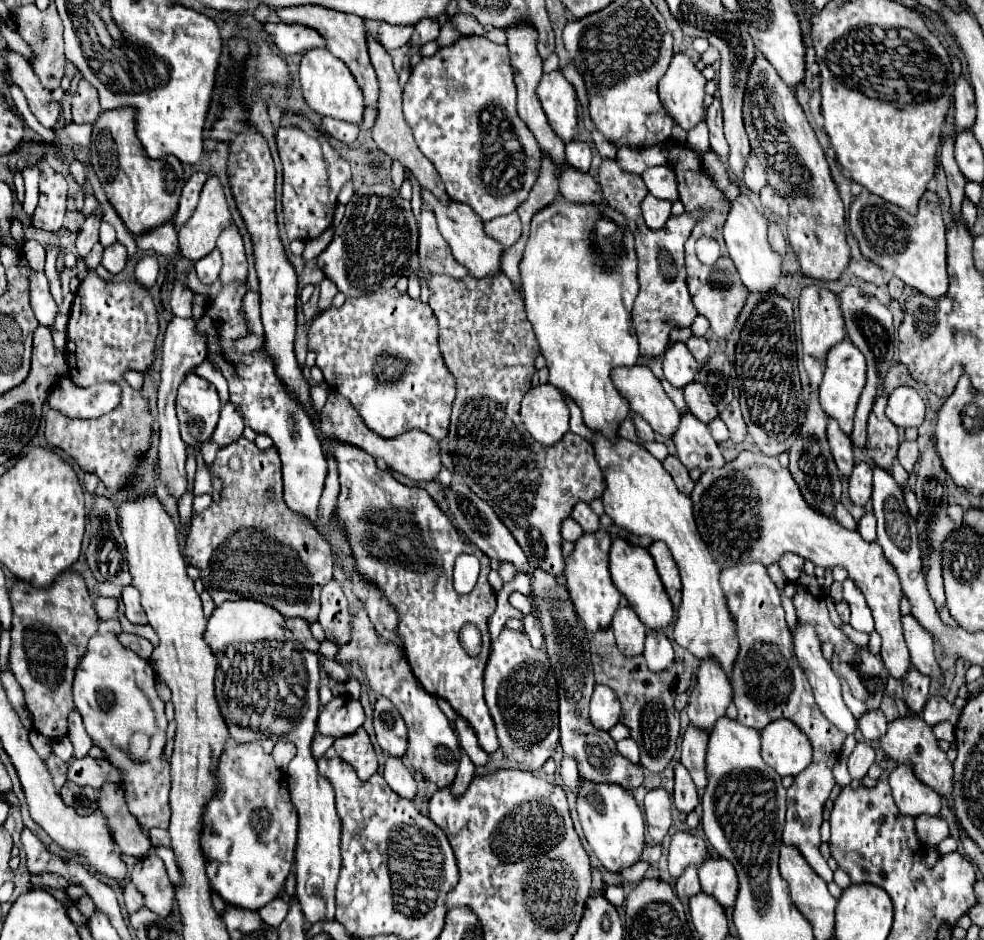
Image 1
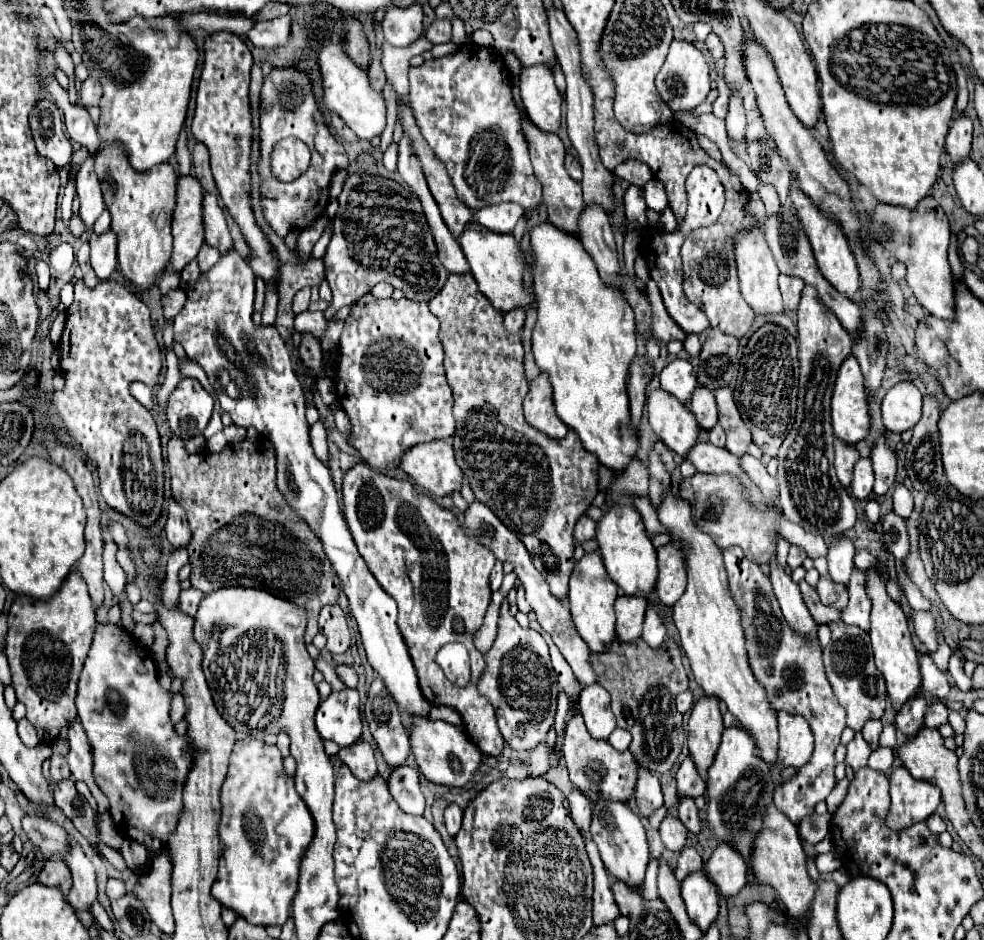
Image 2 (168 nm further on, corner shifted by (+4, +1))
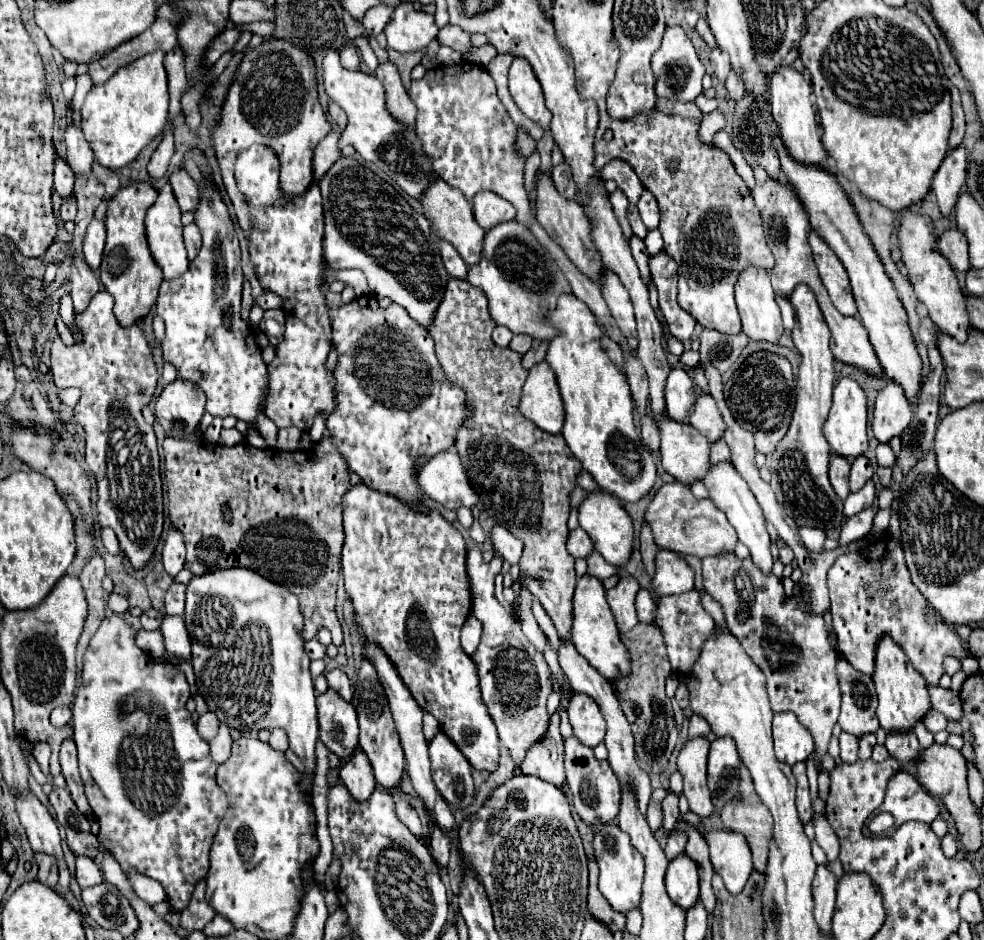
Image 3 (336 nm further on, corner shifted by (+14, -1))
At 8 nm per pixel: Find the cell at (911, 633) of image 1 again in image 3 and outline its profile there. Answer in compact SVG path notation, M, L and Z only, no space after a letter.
M928 686L928 694L930 694L932 708L940 710L950 720L960 720L962 704L960 704L960 698L958 696L954 696L950 690L940 688L940 686L936 686L936 688Z

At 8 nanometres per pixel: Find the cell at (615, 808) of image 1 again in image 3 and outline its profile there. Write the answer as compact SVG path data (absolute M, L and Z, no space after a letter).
M616 822L612 824L600 824L600 828L594 830L592 840L592 852L600 868L600 892L610 902L610 906L618 912L628 912L640 904L642 894L642 882L644 882L644 860L640 852L632 846L630 836L620 830Z

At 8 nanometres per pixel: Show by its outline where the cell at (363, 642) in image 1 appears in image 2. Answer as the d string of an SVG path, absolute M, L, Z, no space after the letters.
M426 718L426 722L414 722L414 726L410 726L410 744L420 772L434 784L464 786L474 778L482 762L482 752L470 740L466 740L464 732L460 732L454 724L440 720L432 722Z

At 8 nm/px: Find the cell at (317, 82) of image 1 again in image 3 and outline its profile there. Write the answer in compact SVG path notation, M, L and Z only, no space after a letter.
M336 50L326 54L322 68L326 96L336 102L348 116L348 126L346 132L340 136L340 144L352 144L364 160L376 164L382 172L396 180L404 192L420 198L436 176L432 170L432 162L428 160L428 156L424 156L418 136L410 128L394 122L394 118L386 112L384 86L380 84L380 80L374 74L362 70L346 70L340 64L340 56Z

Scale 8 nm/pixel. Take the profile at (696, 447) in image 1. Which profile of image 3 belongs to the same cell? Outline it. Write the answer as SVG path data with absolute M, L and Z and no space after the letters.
M720 462L720 464L710 464L708 468L708 476L704 476L702 484L706 486L710 500L716 504L716 508L720 508L726 518L730 520L730 524L734 526L738 538L742 544L748 546L750 554L752 554L752 562L764 572L764 574L772 574L772 554L770 554L770 536L766 530L766 520L762 514L762 508L758 506L754 494L750 492L748 484L742 480L742 476L736 472L736 468L728 462Z

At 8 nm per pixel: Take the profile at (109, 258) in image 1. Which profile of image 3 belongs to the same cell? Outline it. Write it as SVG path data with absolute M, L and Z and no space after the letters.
M92 220L88 224L86 236L84 236L84 260L92 270L98 270L100 260L102 260L102 250L104 250L104 240L106 240L106 228L104 222Z

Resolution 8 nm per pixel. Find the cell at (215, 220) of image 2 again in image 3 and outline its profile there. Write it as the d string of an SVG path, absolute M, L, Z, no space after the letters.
M182 168L176 170L170 176L170 184L174 188L180 210L194 214L198 204L200 204L200 190L198 190L198 184L190 178L190 174L184 172Z

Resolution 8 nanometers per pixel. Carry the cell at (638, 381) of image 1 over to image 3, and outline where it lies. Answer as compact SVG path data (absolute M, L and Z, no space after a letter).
M666 414L658 420L658 432L664 470L684 484L700 480L710 464L710 442L690 424L672 420Z

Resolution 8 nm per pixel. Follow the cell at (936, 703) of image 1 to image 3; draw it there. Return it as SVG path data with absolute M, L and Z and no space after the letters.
M930 710L926 716L924 716L924 726L928 728L928 732L936 734L940 730L946 728L946 716L942 712L936 712L936 710Z

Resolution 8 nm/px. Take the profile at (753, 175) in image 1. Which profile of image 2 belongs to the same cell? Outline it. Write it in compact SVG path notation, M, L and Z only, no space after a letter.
M732 90L730 92L730 104L728 104L728 114L726 114L726 128L730 138L742 142L744 140L744 128L746 128L746 116L742 108L742 92Z

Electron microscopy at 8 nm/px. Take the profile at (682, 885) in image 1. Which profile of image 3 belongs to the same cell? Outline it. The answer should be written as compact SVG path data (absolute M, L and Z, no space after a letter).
M672 832L670 838L668 838L668 844L664 848L664 854L668 856L668 860L674 860L676 856L684 854L684 846L686 846L686 836L680 834L680 832Z

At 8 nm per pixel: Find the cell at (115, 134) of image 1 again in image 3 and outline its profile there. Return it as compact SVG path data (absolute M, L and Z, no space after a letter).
M130 182L128 186L122 186L112 198L106 200L108 212L104 218L108 238L106 248L100 264L100 280L104 288L114 296L114 314L120 320L122 326L130 326L132 322L138 322L144 318L152 306L156 304L158 288L162 284L162 272L160 266L152 260L152 252L148 252L146 242L146 212L154 204L158 196L158 190L152 182Z

